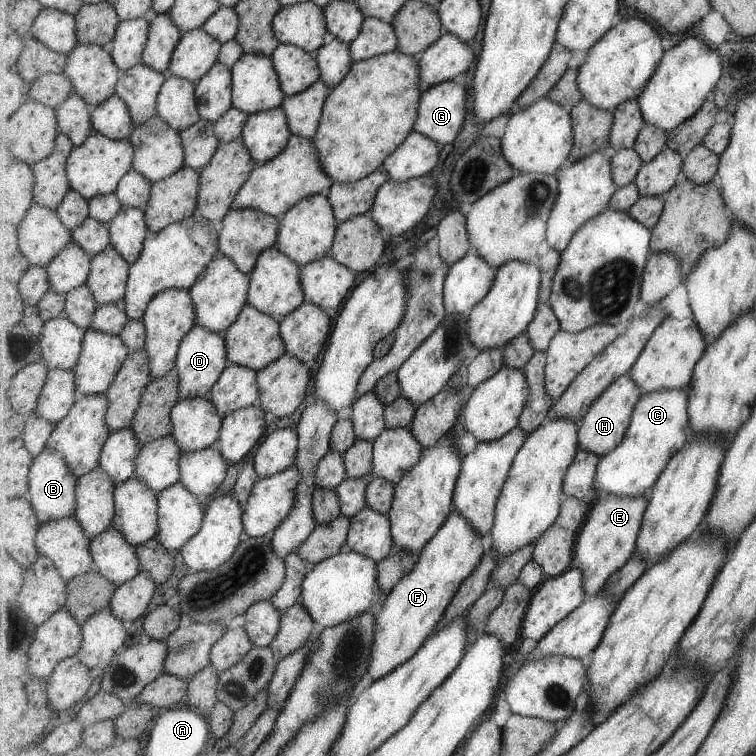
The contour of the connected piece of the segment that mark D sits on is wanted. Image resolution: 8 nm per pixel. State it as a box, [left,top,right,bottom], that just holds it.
[176,324,231,399]

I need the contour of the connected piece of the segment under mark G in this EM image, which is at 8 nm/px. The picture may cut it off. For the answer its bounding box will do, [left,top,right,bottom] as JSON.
[414,80,469,144]

